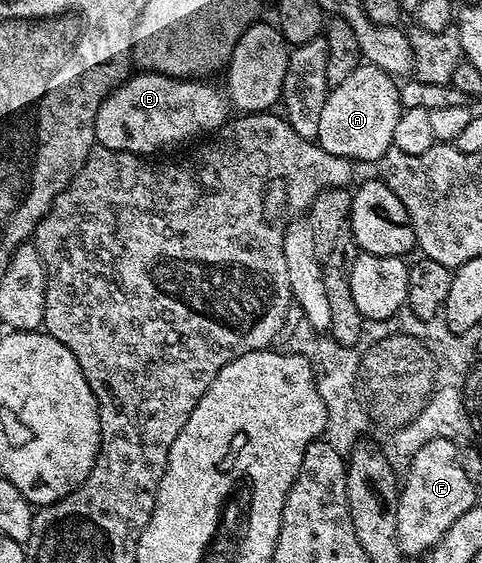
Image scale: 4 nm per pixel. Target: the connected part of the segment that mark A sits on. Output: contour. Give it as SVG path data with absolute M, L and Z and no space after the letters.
M362 62L342 84L331 87L321 111L316 143L324 151L334 156L342 156L353 162L362 160L372 162L372 164L377 163L382 155L393 147L394 129L402 110L397 79L376 65Z

